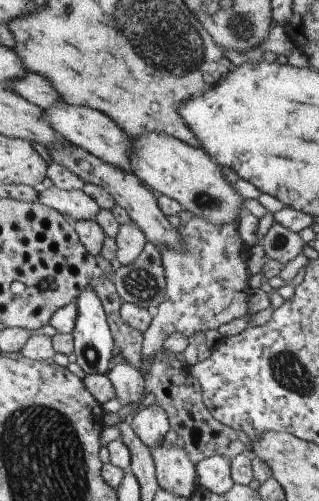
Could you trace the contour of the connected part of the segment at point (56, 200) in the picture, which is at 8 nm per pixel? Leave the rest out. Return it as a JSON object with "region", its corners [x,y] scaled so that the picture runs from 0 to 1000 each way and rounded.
{"region":[[[116,373],[119,403],[179,419],[223,445],[292,441],[310,423],[304,405],[254,377],[197,379],[172,373]]]}

